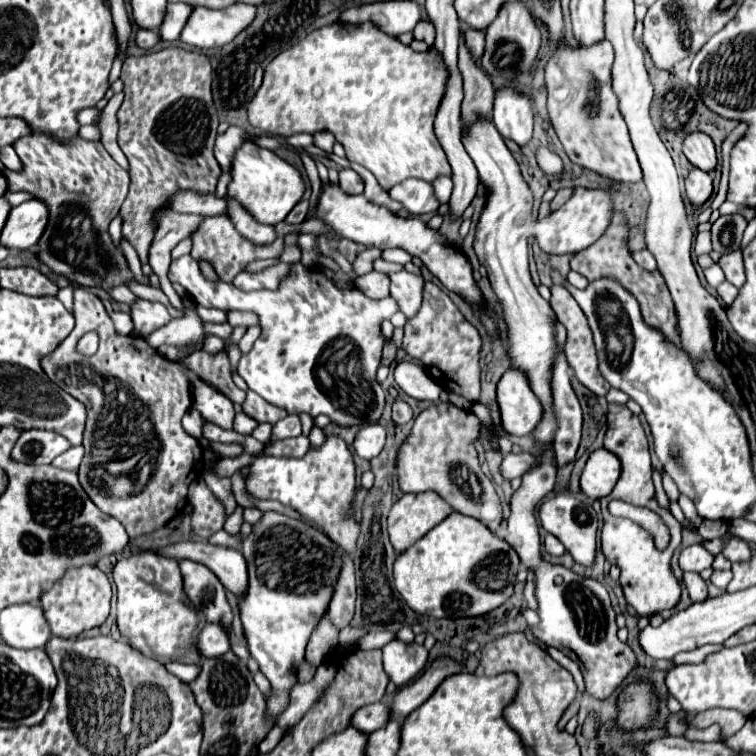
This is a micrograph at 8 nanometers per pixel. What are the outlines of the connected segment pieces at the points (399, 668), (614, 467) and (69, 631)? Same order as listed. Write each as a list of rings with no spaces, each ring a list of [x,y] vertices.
[[[391,640],[389,644],[383,646],[385,674],[399,688],[417,678],[417,674],[425,668],[425,664],[427,664],[427,650],[415,642],[403,644],[399,640]]]
[[[599,448],[591,452],[583,472],[581,472],[581,492],[589,498],[603,498],[609,496],[613,490],[617,478],[621,472],[621,464],[615,454],[607,452],[605,448]]]
[[[81,566],[71,568],[51,590],[41,596],[41,606],[45,618],[51,626],[53,636],[73,638],[79,636],[83,630],[91,630],[101,626],[109,616],[109,602],[111,602],[111,584],[107,576],[97,566]]]

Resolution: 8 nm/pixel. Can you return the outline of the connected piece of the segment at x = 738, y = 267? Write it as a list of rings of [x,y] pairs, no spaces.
[[[735,250],[735,252],[729,252],[729,254],[723,254],[717,262],[721,266],[721,270],[725,272],[725,278],[741,288],[741,284],[745,282],[745,270],[743,270],[743,258],[741,258],[741,250]]]

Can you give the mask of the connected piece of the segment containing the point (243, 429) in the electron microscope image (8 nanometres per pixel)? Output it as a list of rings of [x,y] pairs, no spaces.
[[[243,412],[235,414],[235,422],[233,422],[235,432],[249,436],[249,434],[251,434],[251,432],[253,432],[257,426],[259,426],[259,422],[257,422],[257,420],[253,420],[251,416],[247,416],[247,414],[243,414]]]

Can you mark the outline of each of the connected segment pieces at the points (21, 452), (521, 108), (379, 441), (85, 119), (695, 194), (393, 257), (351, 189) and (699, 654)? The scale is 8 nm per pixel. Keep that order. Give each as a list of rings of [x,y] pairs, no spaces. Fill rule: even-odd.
[[[29,430],[21,432],[13,448],[13,458],[25,464],[51,464],[59,454],[63,454],[69,448],[69,440],[65,440],[65,436],[57,432]]]
[[[511,88],[497,90],[493,124],[505,140],[513,140],[521,148],[527,146],[533,136],[531,100]]]
[[[375,422],[375,424],[363,424],[359,428],[353,448],[361,458],[371,460],[381,452],[383,444],[385,444],[385,428],[379,422]]]
[[[85,108],[85,110],[81,110],[79,112],[79,124],[81,126],[85,126],[85,124],[97,124],[99,122],[99,116],[101,116],[101,110],[99,108]]]
[[[693,168],[685,178],[685,190],[687,190],[689,202],[693,206],[701,206],[713,192],[711,176],[699,168]]]
[[[389,248],[389,250],[383,250],[381,258],[387,260],[387,262],[399,262],[399,264],[411,262],[411,256],[409,256],[405,250],[401,250],[401,248]]]
[[[343,168],[339,170],[339,188],[345,194],[363,194],[363,180],[355,170]]]
[[[701,646],[701,648],[689,650],[689,652],[677,654],[677,656],[673,658],[673,662],[675,662],[675,664],[685,664],[685,662],[687,662],[687,664],[697,664],[697,662],[703,662],[707,654],[717,652],[717,650],[721,650],[721,648],[723,648],[723,646]]]

